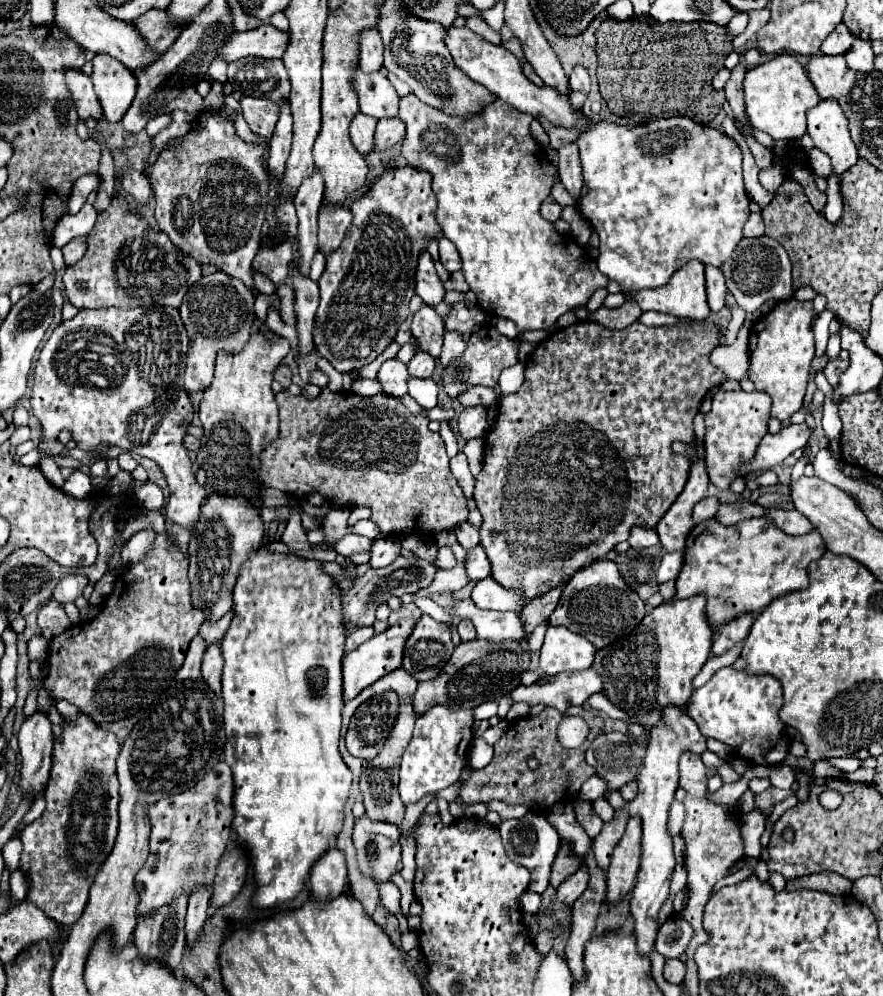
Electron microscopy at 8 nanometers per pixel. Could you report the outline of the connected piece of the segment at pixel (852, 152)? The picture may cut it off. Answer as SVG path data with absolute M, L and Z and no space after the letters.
M831 98L821 100L817 106L813 106L813 110L807 110L807 134L813 138L815 148L819 148L821 152L825 152L831 158L833 174L837 174L837 176L843 176L843 172L847 172L859 160L857 148L849 136L847 118L835 100L831 100Z

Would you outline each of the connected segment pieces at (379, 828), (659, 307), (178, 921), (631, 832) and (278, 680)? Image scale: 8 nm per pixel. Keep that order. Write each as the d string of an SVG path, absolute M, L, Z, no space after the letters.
M363 816L355 820L353 842L357 848L359 870L375 880L389 880L401 860L399 828L389 822L371 822Z
M687 262L687 266L679 268L671 280L655 290L639 290L639 294L635 294L635 302L639 304L639 308L643 312L653 310L653 312L663 312L663 314L671 314L675 318L691 318L691 320L705 320L711 310L707 306L707 298L705 298L705 266L703 262Z
M187 894L175 898L175 902L167 906L161 906L159 910L153 910L151 914L141 916L133 934L133 942L145 960L161 960L169 968L177 968L185 950L185 912L187 912Z
M629 818L623 838L617 842L607 870L607 902L617 904L635 884L641 858L641 822Z
M261 546L259 550L253 550L249 554L249 560L241 566L239 578L233 588L233 620L221 640L221 652L223 652L223 700L225 700L225 760L233 770L233 782L235 782L235 818L233 818L233 830L247 846L249 858L253 862L255 880L257 880L257 894L253 898L253 904L259 908L269 908L287 900L293 900L305 884L305 878L309 876L311 866L317 862L317 858L329 848L329 840L337 838L341 824L343 824L343 806L347 802L349 790L351 790L351 770L345 766L341 754L339 754L339 732L341 732L341 708L343 708L343 676L341 676L341 660L345 656L345 614L341 606L341 592L335 584L335 580L323 572L319 560L305 560L297 558L293 554L281 554L271 552L267 546Z

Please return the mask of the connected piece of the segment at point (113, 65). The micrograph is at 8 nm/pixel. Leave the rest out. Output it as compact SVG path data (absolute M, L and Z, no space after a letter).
M95 54L91 74L107 122L119 122L135 98L135 72L109 54Z

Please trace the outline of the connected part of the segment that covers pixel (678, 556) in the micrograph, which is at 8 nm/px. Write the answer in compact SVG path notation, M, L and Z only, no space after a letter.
M683 550L679 552L667 552L661 560L661 566L659 566L659 572L657 572L657 580L659 582L667 582L667 580L675 580L679 570L681 570L681 564L683 564Z

